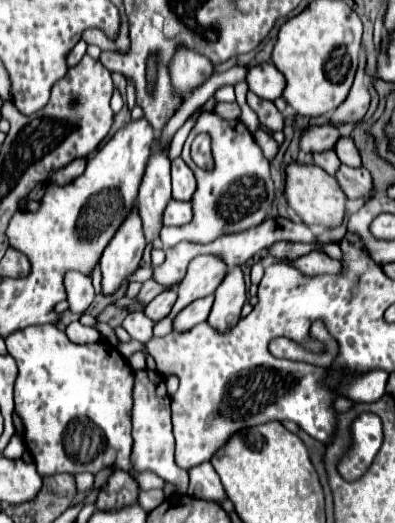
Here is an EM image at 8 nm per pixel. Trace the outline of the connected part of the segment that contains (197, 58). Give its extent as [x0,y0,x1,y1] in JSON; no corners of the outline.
[170,49,214,97]

